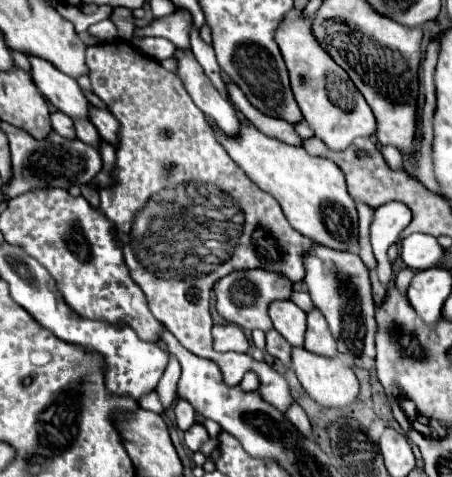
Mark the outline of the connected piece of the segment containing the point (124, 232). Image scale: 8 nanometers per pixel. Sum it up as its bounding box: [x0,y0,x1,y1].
[86,40,312,412]

